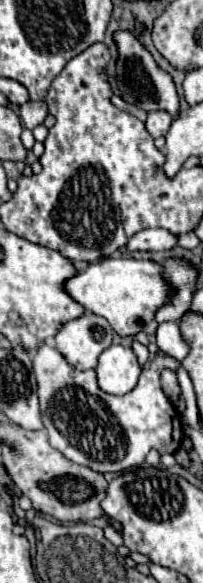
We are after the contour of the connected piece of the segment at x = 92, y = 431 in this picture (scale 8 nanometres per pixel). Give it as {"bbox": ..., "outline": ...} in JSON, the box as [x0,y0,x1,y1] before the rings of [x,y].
{"bbox":[33,344,183,472],"outline":[[[43,344],[39,346],[35,358],[33,358],[33,370],[37,378],[37,394],[41,402],[41,416],[43,416],[43,426],[49,432],[49,442],[53,448],[57,448],[65,458],[69,458],[75,464],[87,466],[95,472],[123,472],[127,468],[137,468],[145,462],[145,456],[149,450],[157,450],[159,454],[175,454],[183,442],[183,424],[181,418],[175,410],[175,406],[167,400],[167,396],[161,390],[161,370],[171,368],[177,370],[179,362],[173,360],[171,356],[157,356],[153,362],[141,370],[137,386],[125,394],[125,396],[111,396],[103,392],[97,386],[97,376],[95,370],[77,370],[73,368],[55,348]]]}

